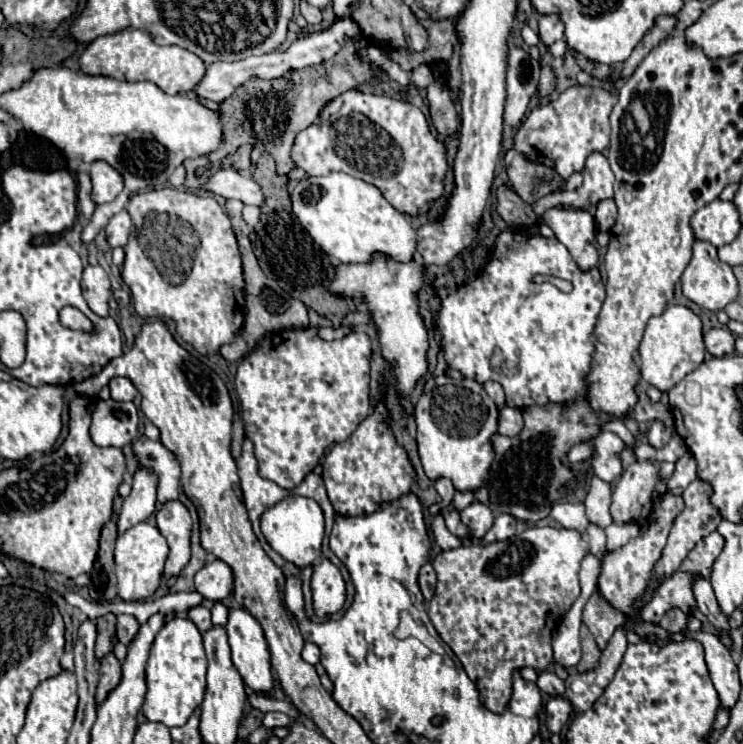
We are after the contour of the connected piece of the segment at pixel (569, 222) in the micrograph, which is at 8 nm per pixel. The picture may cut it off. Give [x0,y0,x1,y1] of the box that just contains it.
[539,209,599,271]

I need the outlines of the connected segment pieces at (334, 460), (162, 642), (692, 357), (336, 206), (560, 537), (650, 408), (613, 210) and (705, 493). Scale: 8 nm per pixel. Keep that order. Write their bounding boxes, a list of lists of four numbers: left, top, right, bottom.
[[323,403,415,515],[141,617,207,727],[639,303,705,391],[291,173,415,263],[429,527,589,713],[627,383,673,427],[595,201,617,231],[655,479,723,579]]

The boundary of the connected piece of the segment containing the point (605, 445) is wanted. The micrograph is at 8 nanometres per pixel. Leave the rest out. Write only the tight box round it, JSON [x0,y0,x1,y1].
[591,431,625,483]

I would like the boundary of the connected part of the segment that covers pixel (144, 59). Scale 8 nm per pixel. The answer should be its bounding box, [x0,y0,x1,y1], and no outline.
[79,27,207,95]

